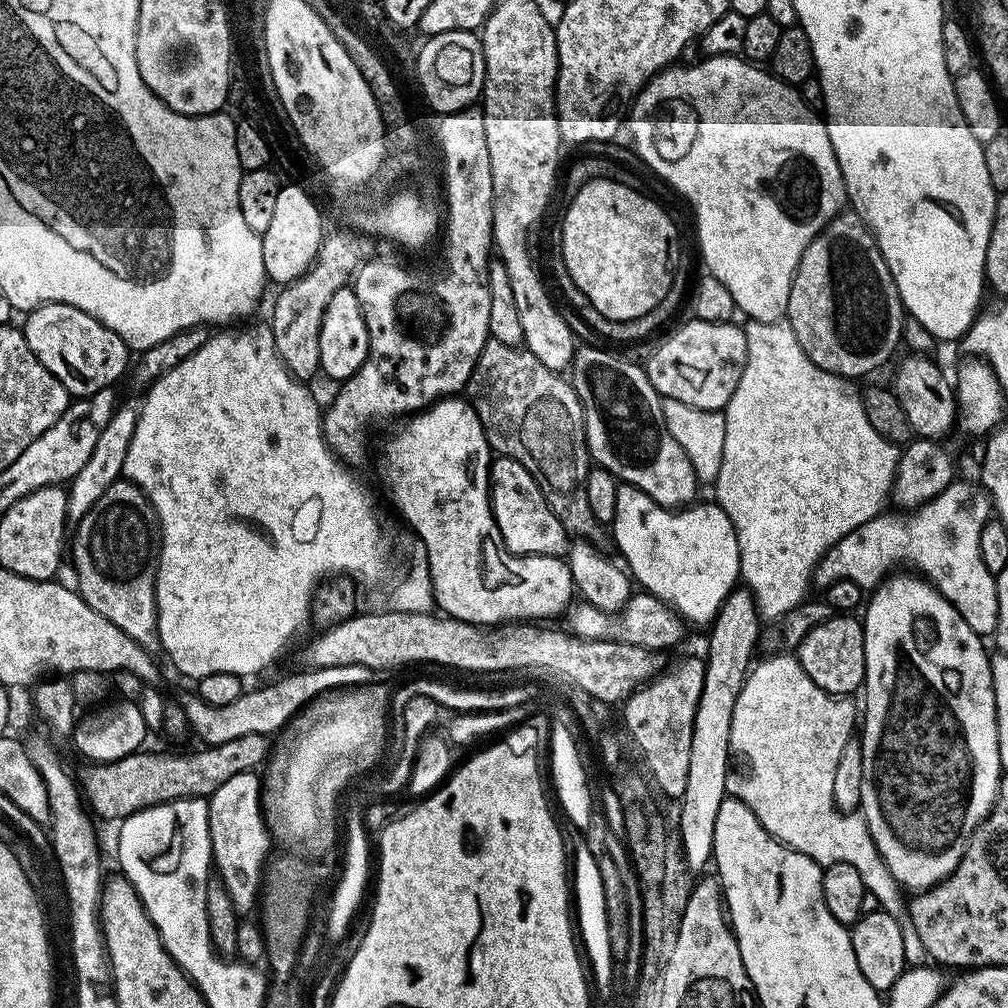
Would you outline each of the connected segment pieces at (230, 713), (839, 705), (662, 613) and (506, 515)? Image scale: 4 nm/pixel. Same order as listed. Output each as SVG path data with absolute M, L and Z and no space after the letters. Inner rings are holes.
M330 666L329 668L308 668L296 672L293 676L284 676L265 688L256 688L253 692L241 691L238 698L229 704L207 704L195 691L179 697L179 704L185 711L188 727L193 737L197 736L204 746L215 746L234 742L242 734L258 734L271 737L316 696L332 692L336 688L355 688L363 686L373 679L373 669L366 666Z
M772 654L760 665L748 673L744 679L742 690L738 694L738 702L734 706L734 718L730 726L730 742L733 753L748 763L745 776L729 779L728 796L733 800L741 800L762 822L762 826L775 840L793 848L796 852L806 854L821 866L834 862L850 862L858 874L862 874L862 882L874 898L878 898L881 909L898 922L902 930L902 946L904 947L904 963L913 968L922 968L929 963L926 946L922 946L922 938L918 938L918 930L914 930L914 922L910 922L908 907L902 898L901 885L890 874L886 862L878 854L874 842L870 838L870 830L866 826L863 815L839 812L834 802L834 769L838 767L838 758L842 758L842 749L846 742L853 739L852 727L858 724L858 708L851 699L842 696L830 696L823 692L802 670L800 661L792 654Z
M643 590L637 591L624 603L619 612L603 612L583 602L576 602L566 613L567 631L583 640L615 640L622 644L633 644L653 650L669 650L684 636L686 624L667 604Z
M496 456L490 469L490 495L492 513L504 545L519 556L558 556L563 557L570 547L568 531L554 518L554 510L546 502L538 482L522 466L505 456Z

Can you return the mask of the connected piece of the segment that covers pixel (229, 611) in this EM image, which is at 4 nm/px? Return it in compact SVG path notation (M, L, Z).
M264 326L264 328L248 328L248 329L246 329L246 330L245 330L245 332L228 332L228 331L232 331L232 330L220 330L220 331L217 331L217 332L220 332L220 333L218 333L218 334L217 334L217 336L216 336L216 333L215 333L215 334L212 334L212 335L209 335L209 337L208 337L208 341L207 341L207 342L206 342L206 343L204 343L204 345L203 345L203 346L202 346L202 350L198 350L198 351L197 351L197 352L195 352L195 354L193 354L193 355L192 355L192 356L191 356L191 357L190 357L190 358L186 358L186 359L185 359L185 360L184 360L184 361L182 361L182 362L181 362L181 363L180 363L180 364L179 364L179 365L178 365L178 366L174 366L174 370L170 370L170 371L169 371L169 372L166 372L166 373L164 373L164 375L163 375L163 376L160 376L160 377L158 377L158 378L157 378L157 380L154 380L154 381L152 381L152 383L151 383L151 385L150 385L150 387L149 387L149 388L148 388L148 389L147 389L147 392L148 392L148 391L149 391L149 392L148 392L148 397L146 397L146 398L145 398L145 400L144 400L144 405L142 405L142 406L141 406L141 405L139 405L139 408L138 408L138 415L137 415L137 418L136 418L136 426L135 426L135 428L134 428L134 438L130 438L130 450L126 450L126 460L125 460L125 462L124 462L124 471L123 471L123 473L122 473L122 476L123 476L123 479L125 479L125 480L130 480L130 481L132 481L132 483L134 483L134 484L137 484L137 485L138 485L138 487L139 487L139 488L141 488L141 489L142 489L142 490L143 490L143 492L144 492L144 493L145 493L145 494L146 494L146 498L147 498L147 499L148 499L148 500L149 500L149 502L151 502L151 503L152 503L152 505L153 505L153 506L154 506L154 510L155 510L155 511L156 511L156 516L157 516L157 517L158 517L158 518L159 518L159 519L160 519L160 560L159 560L159 562L157 562L157 564L156 564L156 625L157 625L157 626L158 626L158 634L159 634L159 635L160 635L160 646L161 646L161 649L162 649L162 652L163 652L163 655L165 655L165 654L166 654L166 655L168 655L168 656L169 656L169 658L170 658L170 659L172 659L172 664L173 664L173 666L174 666L174 667L176 667L176 668L177 668L177 670L178 670L178 671L180 671L180 672L181 672L181 674L182 674L182 675L184 675L184 676L193 676L193 681L196 681L196 682L198 682L198 681L199 681L199 680L200 680L200 679L202 679L202 678L203 678L203 677L204 677L204 676L209 676L209 675L210 675L210 674L234 674L234 675L235 675L235 676L239 676L239 677L241 677L241 678L247 678L247 676L252 676L252 675L254 675L254 674L255 674L255 672L260 672L260 671L262 671L262 670L263 670L263 668L264 668L264 667L266 667L266 666L267 666L267 664L270 664L270 663L272 663L272 662L273 662L273 661L274 661L274 660L275 660L275 658L276 658L276 655L278 655L278 654L279 654L279 652L280 652L280 651L282 651L282 650L283 650L283 648L284 648L284 647L286 647L286 646L287 646L287 644L288 644L288 643L290 643L290 642L291 642L291 640L292 640L292 639L294 639L294 638L295 638L295 636L296 636L296 631L298 631L298 630L299 630L299 628L300 628L300 627L302 627L302 626L303 626L303 624L304 624L304 623L306 623L306 622L307 622L307 620L308 620L308 616L309 616L309 620L310 620L310 613L311 613L311 612L312 612L312 611L313 611L313 608L314 608L314 597L315 597L315 594L316 594L316 589L317 589L317 588L319 588L319 587L320 587L320 585L321 585L321 583L322 583L322 582L324 582L324 581L327 581L327 580L328 580L328 579L329 579L329 578L351 578L351 579L352 579L352 580L353 580L353 581L355 581L355 583L356 583L356 584L357 584L357 585L359 585L359 587L360 587L360 588L361 588L361 589L363 589L363 591L364 591L364 588L365 588L365 590L366 590L366 591L368 591L368 600L369 600L369 602L370 602L370 603L372 603L372 604L369 604L369 605L371 605L371 607L372 607L372 608L373 608L373 609L376 609L376 610L380 610L380 609L383 609L383 608L385 608L385 609L387 609L387 611L390 611L390 612L427 612L427 613L431 613L431 612L432 612L432 611L433 611L433 608L434 608L434 601L433 601L433 599L432 599L432 579L431 579L431 578L430 578L430 574L429 574L429 573L428 573L428 562L427 562L427 559L425 559L425 557L424 557L424 556L423 556L423 555L420 555L420 554L417 554L417 556L416 556L416 557L414 557L414 558L413 558L413 560L412 560L412 565L410 565L410 566L409 566L409 568L396 568L396 564L395 564L395 562L394 562L394 561L392 561L392 544L391 544L391 542L390 542L390 541L388 541L388 536L387 536L387 534L386 534L386 533L384 533L384 532L383 532L383 530L382 530L382 529L380 529L380 520L379 520L379 518L378 518L378 517L376 517L376 516L375 516L375 514L374 514L374 513L372 513L372 500L371 500L371 498L370 498L370 497L368 497L368 492L367 492L367 490L366 490L366 489L364 489L364 488L363 488L363 486L362 486L362 485L360 485L360 480L359 480L359 478L358 478L358 477L356 477L356 476L355 476L355 474L354 474L354 473L352 473L352 472L355 472L355 471L353 471L353 469L352 469L352 468L351 468L351 467L349 467L349 465L347 465L347 464L345 464L345 463L343 463L343 462L342 462L342 461L341 461L341 459L340 459L340 457L339 457L339 456L337 456L337 455L336 455L336 453L335 453L335 452L333 452L333 451L332 451L332 449L331 449L331 448L329 448L329 446L328 446L328 443L327 443L327 441L325 441L325 440L324 440L324 430L325 430L325 427L324 427L324 425L323 425L323 423L322 423L322 408L321 408L321 405L319 405L319 406L318 406L318 405L316 405L316 400L315 400L315 398L314 398L314 397L312 397L312 396L311 396L311 394L310 394L310 393L308 393L308 388L309 388L309 385L308 385L308 384L307 384L307 383L304 383L304 382L301 382L301 381L299 381L299 380L295 380L295 378L294 378L294 377L292 377L292 376L291 376L291 375L290 375L290 374L289 374L289 372L288 372L288 371L287 371L287 370L286 370L286 366L285 366L285 365L284 365L284 363L283 363L283 362L282 362L282 358L278 358L278 350L277 350L277 349L276 349L276 347L275 347L275 346L274 346L274 338L273 338L273 337L272 337L272 330L271 330L271 327L268 327L268 326Z

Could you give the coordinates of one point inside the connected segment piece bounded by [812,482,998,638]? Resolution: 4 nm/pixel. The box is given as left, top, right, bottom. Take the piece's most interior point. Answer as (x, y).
(939, 539)

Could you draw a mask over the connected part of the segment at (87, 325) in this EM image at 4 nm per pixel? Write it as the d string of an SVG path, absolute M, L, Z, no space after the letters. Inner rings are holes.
M42 302L25 316L28 317L25 318L24 324L22 323L22 331L30 350L36 355L38 362L42 362L42 366L46 366L46 370L50 370L50 374L54 374L54 378L58 378L58 382L62 382L62 386L73 397L93 396L98 390L112 388L115 380L127 370L130 355L128 344L122 342L122 338L118 338L114 330L98 323L90 314L69 304Z

